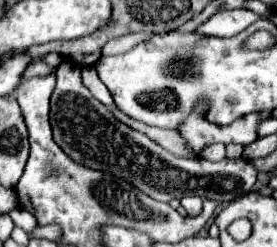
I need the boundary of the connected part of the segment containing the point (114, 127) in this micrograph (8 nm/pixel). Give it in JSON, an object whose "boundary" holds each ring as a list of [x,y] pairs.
{"boundary":[[[70,60],[58,66],[58,84],[50,102],[50,126],[54,132],[54,142],[66,154],[70,154],[74,162],[124,178],[160,202],[170,202],[172,198],[180,200],[182,196],[194,194],[226,204],[250,192],[258,176],[254,166],[242,158],[226,158],[222,162],[208,162],[204,158],[176,158],[146,134],[136,132],[116,120],[114,114],[82,84],[80,66]]]}

